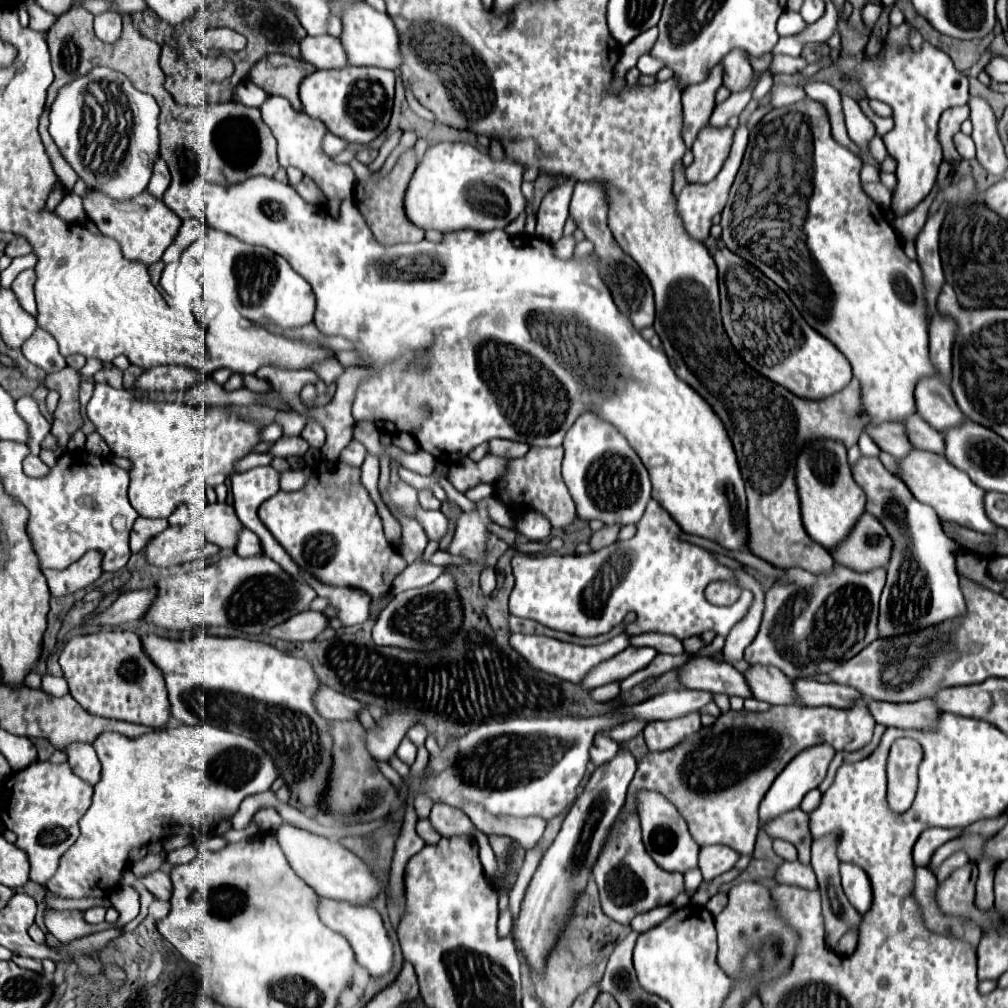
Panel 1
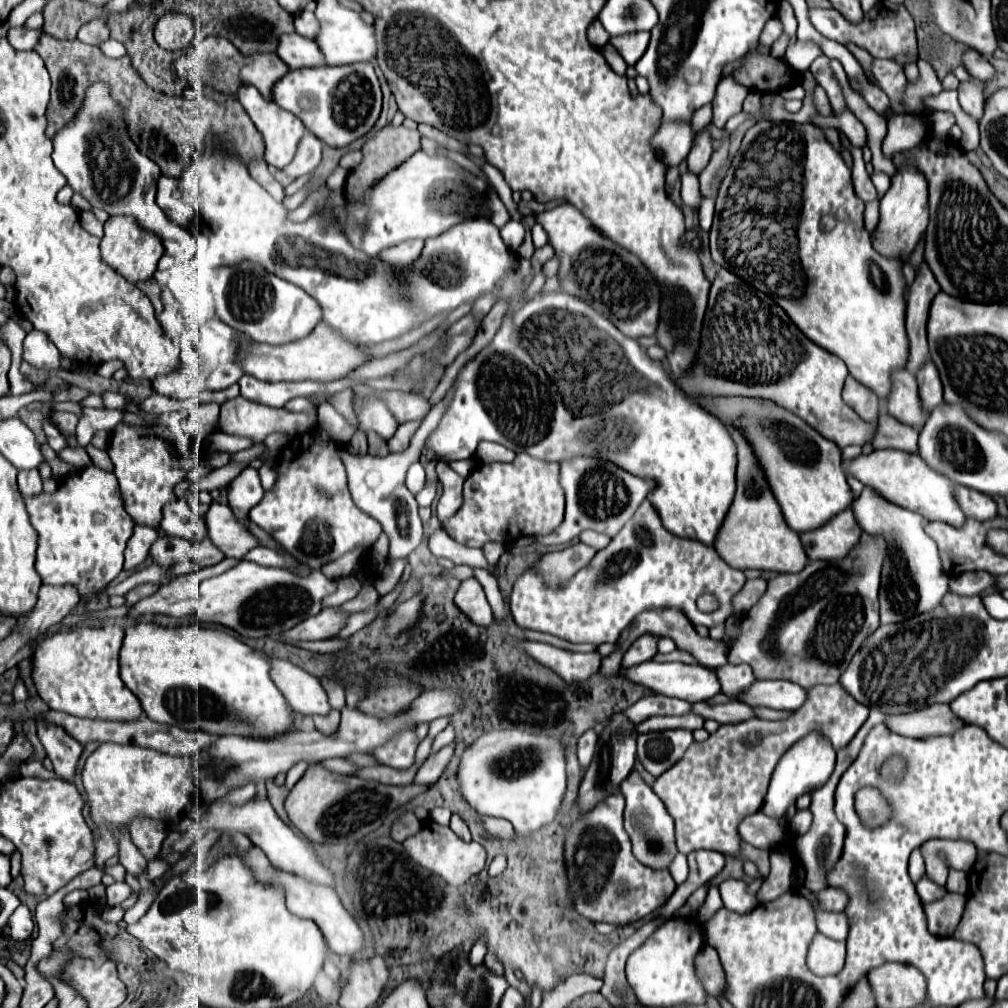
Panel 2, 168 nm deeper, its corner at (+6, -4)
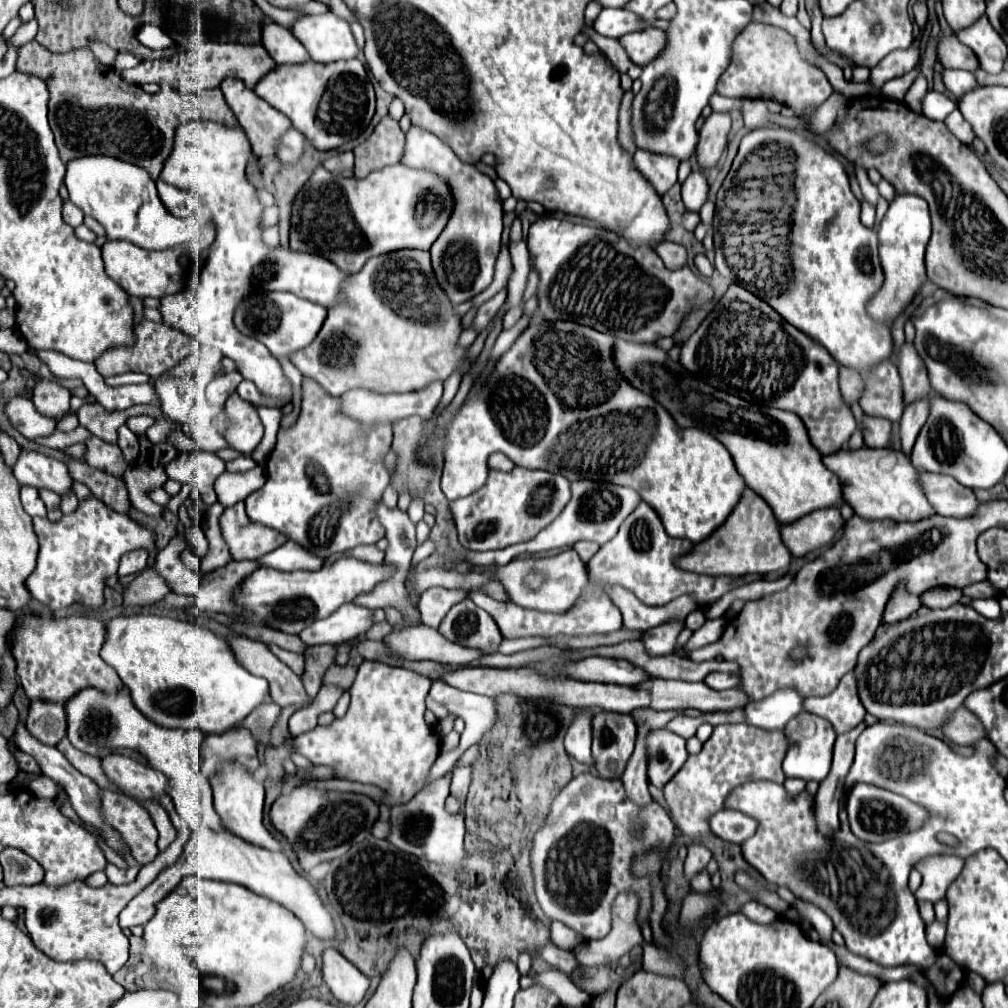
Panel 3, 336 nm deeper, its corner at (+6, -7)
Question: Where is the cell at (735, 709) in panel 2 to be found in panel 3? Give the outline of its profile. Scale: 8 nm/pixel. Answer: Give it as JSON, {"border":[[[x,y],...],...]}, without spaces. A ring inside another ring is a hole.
{"border":[[[781,689],[771,697],[749,703],[745,709],[745,721],[761,729],[783,729],[789,719],[793,719],[803,709],[803,697],[795,691]]]}

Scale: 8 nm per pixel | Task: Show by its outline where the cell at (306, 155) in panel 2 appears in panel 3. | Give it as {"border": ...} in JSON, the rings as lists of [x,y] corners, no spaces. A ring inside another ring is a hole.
{"border":[[[291,129],[285,133],[285,139],[281,139],[281,151],[279,151],[279,159],[287,165],[297,165],[303,157],[305,151],[305,135],[301,135],[301,131]]]}

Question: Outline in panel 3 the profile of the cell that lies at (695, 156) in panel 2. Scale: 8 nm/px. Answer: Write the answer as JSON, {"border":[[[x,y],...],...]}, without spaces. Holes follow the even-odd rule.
{"border":[[[691,173],[683,183],[683,203],[687,211],[699,211],[701,205],[707,201],[707,179],[703,173]]]}

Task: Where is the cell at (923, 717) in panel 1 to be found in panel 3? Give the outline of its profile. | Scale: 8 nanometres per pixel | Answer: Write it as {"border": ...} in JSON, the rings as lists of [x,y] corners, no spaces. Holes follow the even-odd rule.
{"border":[[[965,707],[953,711],[953,715],[941,725],[941,733],[957,745],[973,745],[975,741],[985,737],[985,729],[981,727],[981,721]]]}

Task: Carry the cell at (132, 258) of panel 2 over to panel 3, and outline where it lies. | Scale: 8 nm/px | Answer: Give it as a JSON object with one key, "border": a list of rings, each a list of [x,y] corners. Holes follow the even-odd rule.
{"border":[[[109,239],[101,247],[105,271],[107,275],[117,281],[129,295],[135,297],[165,297],[179,293],[187,283],[187,271],[177,263],[177,257],[181,255],[177,249],[167,251],[145,251],[133,243],[127,243],[125,239]]]}

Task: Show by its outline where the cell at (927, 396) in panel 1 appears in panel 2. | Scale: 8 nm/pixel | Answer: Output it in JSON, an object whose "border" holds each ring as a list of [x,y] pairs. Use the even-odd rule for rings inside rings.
{"border":[[[907,370],[893,372],[893,388],[885,400],[885,406],[889,416],[895,416],[903,424],[921,428],[927,420],[927,412],[921,408],[919,392],[915,376]]]}

